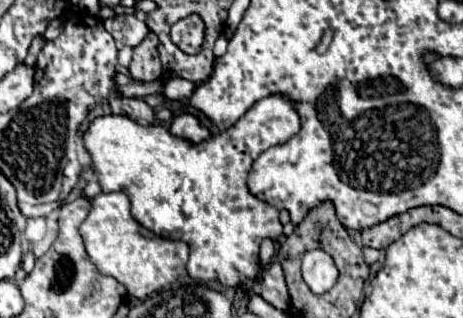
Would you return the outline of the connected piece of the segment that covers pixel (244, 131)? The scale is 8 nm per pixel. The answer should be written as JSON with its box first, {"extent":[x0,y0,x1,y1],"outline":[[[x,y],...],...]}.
{"extent":[83,95,301,289],"outline":[[[271,95],[255,103],[233,127],[199,145],[187,143],[171,135],[163,125],[139,125],[127,115],[103,115],[91,121],[83,133],[83,145],[91,155],[93,169],[103,193],[123,191],[131,201],[131,215],[139,225],[157,237],[181,239],[189,245],[187,271],[199,281],[219,281],[225,287],[249,289],[259,267],[259,245],[265,237],[277,239],[281,231],[279,211],[253,197],[247,189],[247,173],[251,163],[269,147],[285,143],[301,127],[299,115],[291,101],[283,95]]]}

